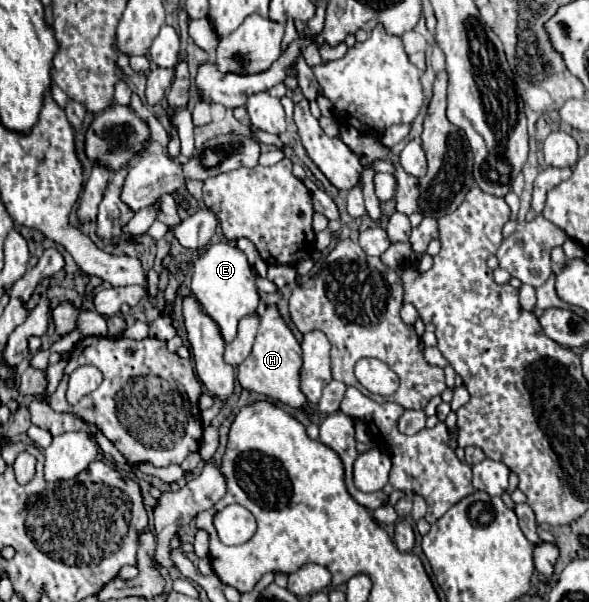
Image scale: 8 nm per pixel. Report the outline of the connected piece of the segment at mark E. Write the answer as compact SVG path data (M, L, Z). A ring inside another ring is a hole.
M226 241L210 243L206 251L202 251L194 261L192 293L200 301L202 309L220 325L226 343L230 343L236 337L240 319L244 315L254 313L260 299L254 283L254 271L246 261L246 255L236 245L230 245Z

